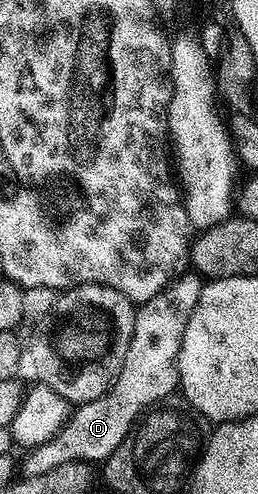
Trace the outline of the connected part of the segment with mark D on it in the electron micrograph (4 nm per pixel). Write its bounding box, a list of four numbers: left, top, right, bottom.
[25,271,201,474]

